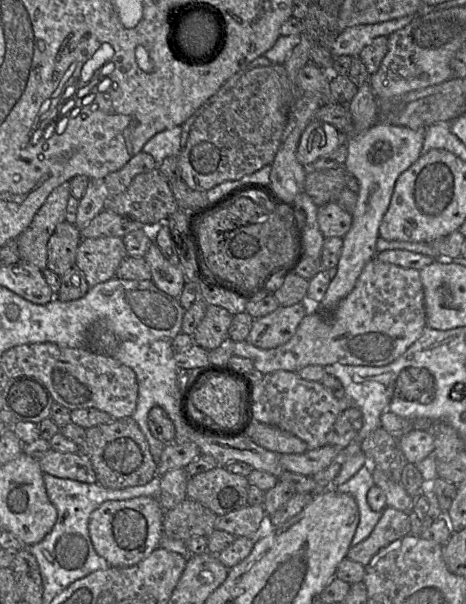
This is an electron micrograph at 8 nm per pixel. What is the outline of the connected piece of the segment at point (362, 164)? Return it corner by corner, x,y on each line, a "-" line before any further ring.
381,122
358,135
345,137
348,155
344,167
359,183
358,198
351,212
351,228
342,237
343,246
336,267
337,274
332,278
324,298
319,303
318,311
332,312
353,290
365,265
376,257
379,226
389,207
396,180
421,157
424,137
425,129
412,129

